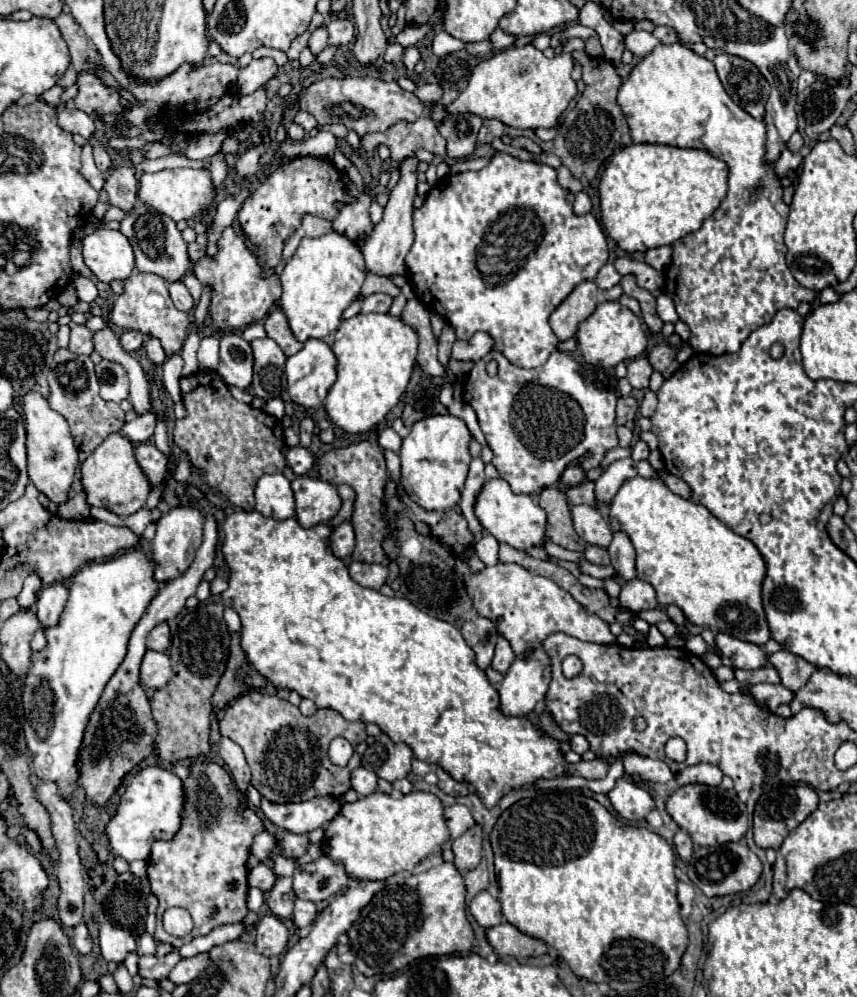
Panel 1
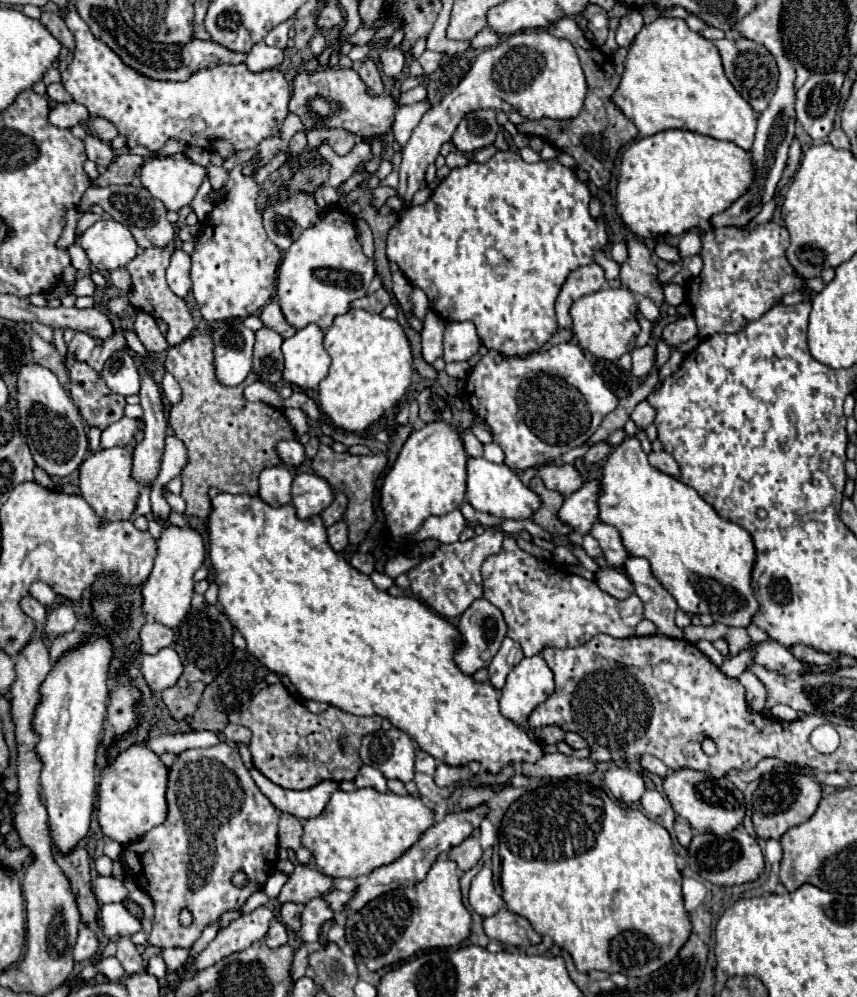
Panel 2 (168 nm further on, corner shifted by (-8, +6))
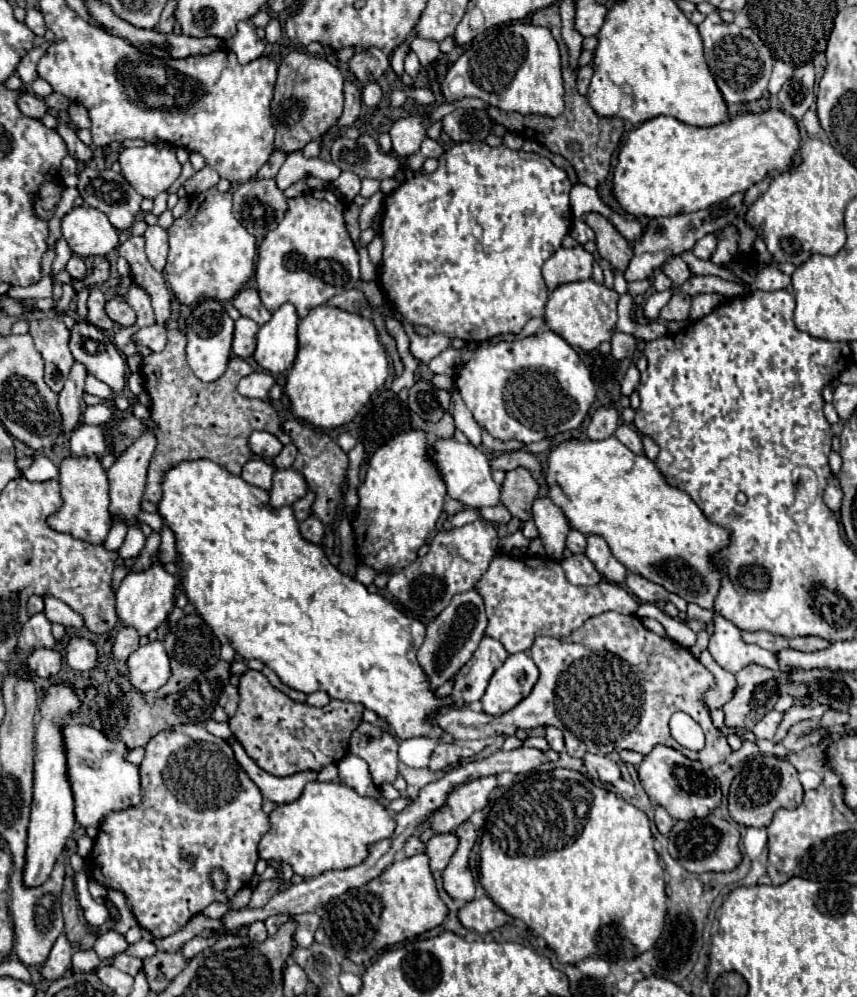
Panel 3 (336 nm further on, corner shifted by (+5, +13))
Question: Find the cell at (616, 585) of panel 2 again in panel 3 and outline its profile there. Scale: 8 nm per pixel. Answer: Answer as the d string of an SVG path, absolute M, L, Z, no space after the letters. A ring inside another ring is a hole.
M572 555L570 559L564 559L562 569L572 585L596 585L602 581L602 575L586 555Z

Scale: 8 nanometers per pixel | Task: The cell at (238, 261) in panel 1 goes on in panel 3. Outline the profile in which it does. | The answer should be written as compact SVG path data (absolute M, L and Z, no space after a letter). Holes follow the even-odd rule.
M210 189L202 199L192 199L184 217L176 219L168 229L170 253L164 269L164 279L174 291L178 301L196 307L206 299L232 301L254 275L256 265L256 239L240 225L232 213L232 193Z

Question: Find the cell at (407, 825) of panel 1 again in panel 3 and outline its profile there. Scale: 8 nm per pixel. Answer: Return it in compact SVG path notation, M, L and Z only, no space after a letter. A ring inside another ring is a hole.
M340 781L306 783L300 799L276 805L270 813L270 831L262 837L258 853L266 861L284 861L294 867L294 873L312 879L328 869L350 869L360 865L370 851L370 845L394 833L394 815L380 797L362 797L352 787Z

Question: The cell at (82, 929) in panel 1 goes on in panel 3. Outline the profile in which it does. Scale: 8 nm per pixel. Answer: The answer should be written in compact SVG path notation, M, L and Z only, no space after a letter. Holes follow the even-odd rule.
M60 935L46 959L46 963L42 965L42 975L48 981L54 981L58 977L62 977L66 973L66 967L70 965L70 959L74 955L74 945L66 935Z

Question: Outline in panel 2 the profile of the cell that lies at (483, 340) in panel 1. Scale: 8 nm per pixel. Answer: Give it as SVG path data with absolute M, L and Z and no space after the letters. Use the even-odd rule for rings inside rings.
M447 322L445 332L445 362L461 362L469 360L477 348L481 346L481 340L477 338L475 324L471 322Z

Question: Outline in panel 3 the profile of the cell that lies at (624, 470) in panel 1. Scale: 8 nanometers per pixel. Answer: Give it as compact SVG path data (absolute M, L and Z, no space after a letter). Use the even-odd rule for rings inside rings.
M540 497L534 501L532 513L534 513L534 523L540 531L540 541L544 543L544 549L546 549L546 555L552 557L554 561L562 561L566 535L570 531L570 523L564 511L550 497Z

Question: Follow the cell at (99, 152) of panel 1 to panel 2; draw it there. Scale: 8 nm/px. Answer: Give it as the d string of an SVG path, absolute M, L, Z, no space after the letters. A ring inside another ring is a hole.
M87 134L87 138L83 140L85 142L85 150L87 150L87 158L91 162L95 162L101 170L107 168L111 162L113 162L113 150L107 142L99 140L97 136L93 134Z

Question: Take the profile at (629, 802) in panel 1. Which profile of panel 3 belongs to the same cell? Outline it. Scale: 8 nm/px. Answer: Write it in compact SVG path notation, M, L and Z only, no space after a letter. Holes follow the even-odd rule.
M586 753L584 755L584 767L586 767L590 779L596 779L596 781L600 781L604 785L612 785L612 783L622 779L618 765L612 759L608 759L606 755Z

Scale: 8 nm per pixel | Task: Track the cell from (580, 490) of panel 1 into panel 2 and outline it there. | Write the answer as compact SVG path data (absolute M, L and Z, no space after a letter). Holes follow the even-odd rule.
M545 464L535 468L535 476L541 478L549 490L557 490L563 496L569 496L583 486L583 478L573 468L573 464L563 464L563 466Z

